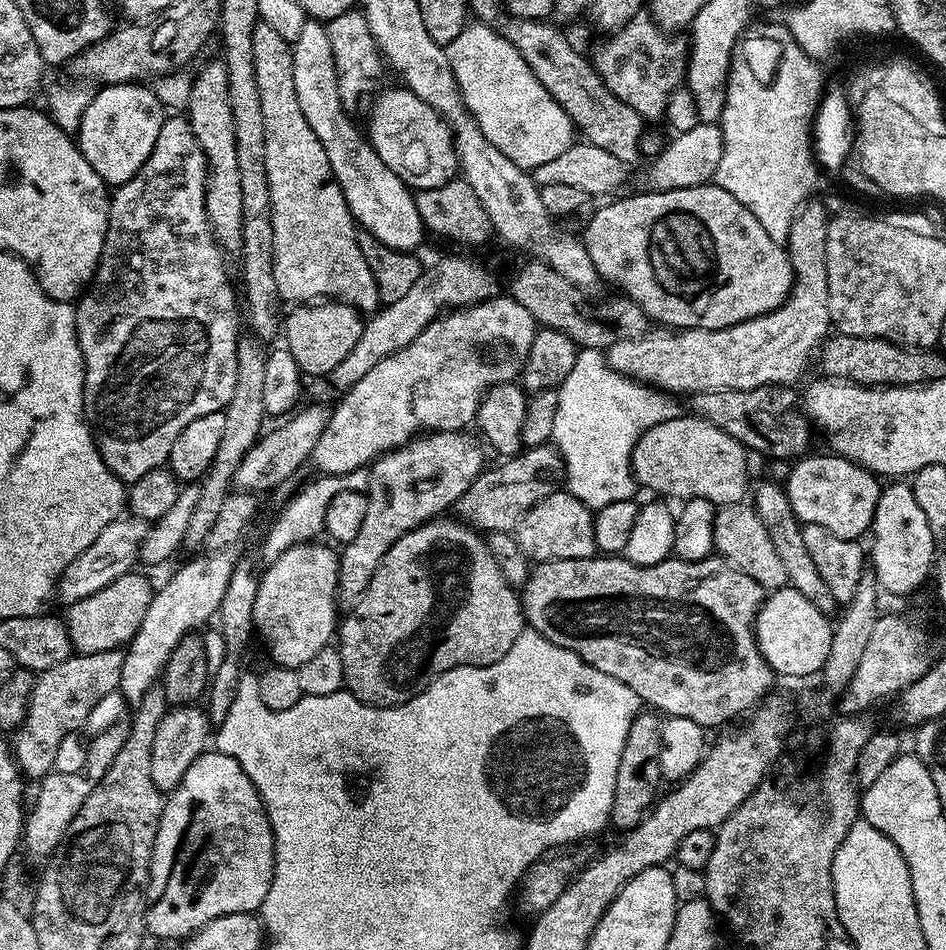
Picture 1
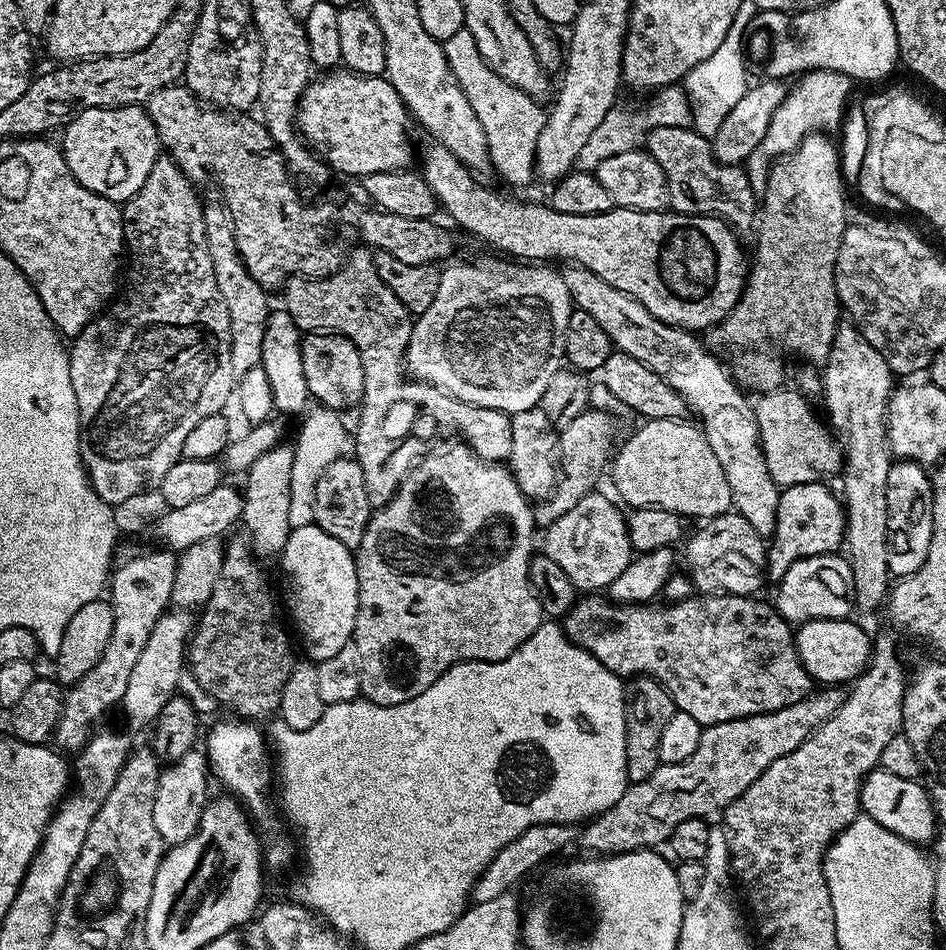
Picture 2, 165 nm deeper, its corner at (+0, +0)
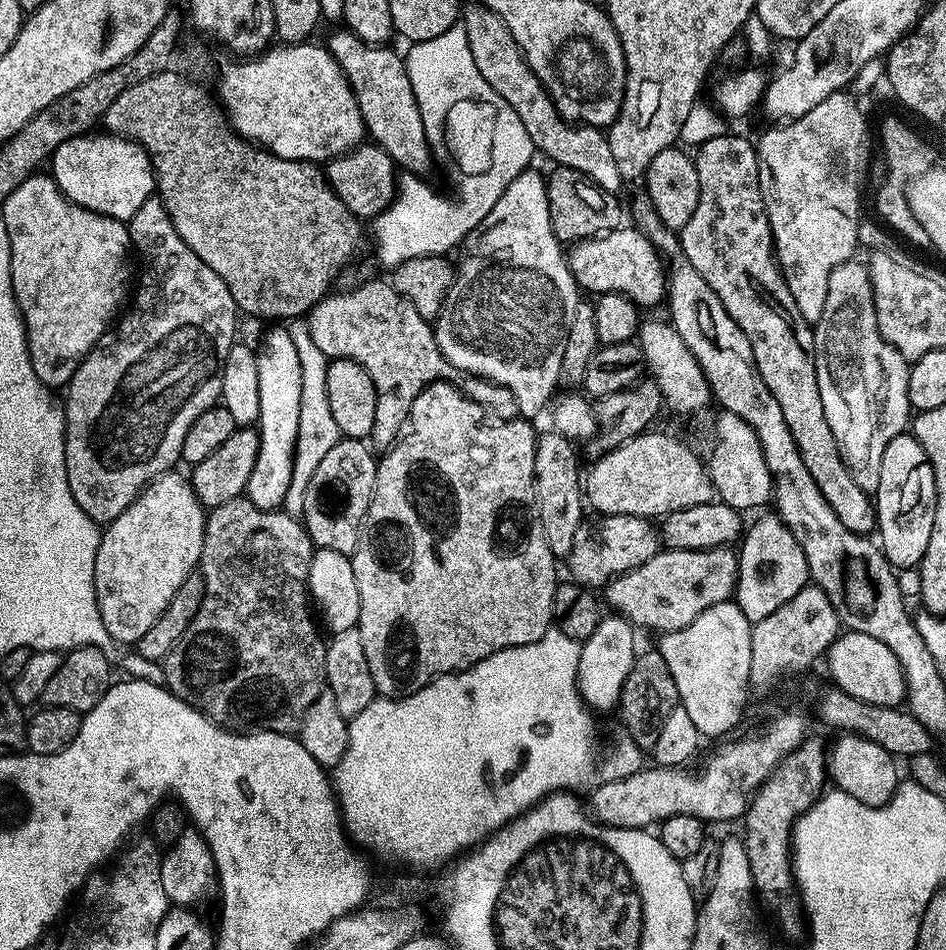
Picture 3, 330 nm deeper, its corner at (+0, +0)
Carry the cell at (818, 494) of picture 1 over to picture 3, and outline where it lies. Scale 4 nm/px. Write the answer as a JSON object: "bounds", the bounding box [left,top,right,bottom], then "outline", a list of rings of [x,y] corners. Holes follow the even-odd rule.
{"bounds":[734,514,809,622],"outline":[[[775,514],[747,525],[738,548],[738,559],[740,575],[736,577],[734,601],[752,622],[770,618],[770,614],[774,614],[778,606],[786,606],[786,602],[790,602],[798,590],[809,587],[806,554],[798,538],[794,538],[792,531]]]}

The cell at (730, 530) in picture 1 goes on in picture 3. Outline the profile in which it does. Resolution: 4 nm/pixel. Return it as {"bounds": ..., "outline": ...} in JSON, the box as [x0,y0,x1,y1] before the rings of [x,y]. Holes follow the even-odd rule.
{"bounds":[606,547,740,634],"outline":[[[731,547],[726,548],[707,548],[706,550],[678,550],[677,548],[670,548],[667,550],[661,550],[654,554],[654,558],[650,558],[646,562],[642,562],[642,566],[638,566],[634,570],[624,573],[622,576],[617,576],[615,580],[611,581],[607,585],[606,593],[608,592],[608,600],[606,596],[606,604],[609,609],[615,610],[624,619],[630,621],[637,629],[640,628],[653,628],[656,634],[672,631],[682,631],[684,629],[691,629],[698,617],[704,613],[710,606],[714,606],[715,603],[722,603],[724,601],[731,601],[733,599],[736,590],[736,577],[740,575],[740,562],[737,553],[733,551]]]}

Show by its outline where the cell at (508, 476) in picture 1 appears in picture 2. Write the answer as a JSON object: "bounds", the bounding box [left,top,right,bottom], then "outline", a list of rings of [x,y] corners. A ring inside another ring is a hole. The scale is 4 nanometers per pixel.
{"bounds":[534,410,616,529],"outline":[[[589,410],[583,412],[570,426],[558,432],[558,479],[556,488],[549,494],[546,502],[535,505],[534,519],[541,529],[548,529],[562,514],[578,506],[586,494],[597,487],[600,475],[605,475],[614,456],[612,439],[616,436],[616,424],[607,411]]]}

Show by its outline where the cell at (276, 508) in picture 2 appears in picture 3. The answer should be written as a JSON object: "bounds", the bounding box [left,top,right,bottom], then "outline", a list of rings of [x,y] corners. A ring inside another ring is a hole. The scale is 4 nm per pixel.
{"bounds":[245,326,302,510],"outline":[[[272,326],[256,348],[258,362],[259,434],[258,459],[245,488],[245,496],[259,509],[278,510],[284,503],[293,477],[293,454],[296,452],[298,419],[301,413],[302,368],[291,331]]]}

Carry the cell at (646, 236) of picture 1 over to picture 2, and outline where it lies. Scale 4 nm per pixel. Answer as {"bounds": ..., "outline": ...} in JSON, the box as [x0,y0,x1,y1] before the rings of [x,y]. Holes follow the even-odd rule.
{"bounds":[418,142,750,330],"outline":[[[432,142],[425,150],[418,165],[425,182],[436,196],[436,203],[448,211],[448,216],[460,228],[465,228],[472,236],[501,248],[508,258],[519,258],[524,262],[544,262],[547,256],[557,256],[564,262],[575,262],[579,267],[590,270],[610,282],[618,290],[630,294],[654,318],[685,330],[707,330],[715,328],[732,313],[732,308],[744,292],[746,277],[750,271],[749,261],[744,261],[744,248],[727,220],[719,216],[688,216],[684,212],[661,210],[643,212],[615,206],[602,214],[579,216],[555,212],[547,203],[519,204],[516,200],[507,200],[496,192],[491,192],[484,184],[479,184],[472,169],[467,168],[446,146]]]}

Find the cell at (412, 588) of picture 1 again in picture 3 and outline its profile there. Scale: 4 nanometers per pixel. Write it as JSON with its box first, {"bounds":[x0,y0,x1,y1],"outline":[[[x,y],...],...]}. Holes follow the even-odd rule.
{"bounds":[350,380,558,700],"outline":[[[439,380],[436,384],[426,385],[422,394],[414,398],[414,406],[410,406],[408,423],[404,431],[395,444],[379,457],[374,494],[370,498],[370,510],[364,519],[364,528],[360,531],[358,546],[350,559],[354,570],[354,582],[358,582],[358,627],[362,634],[362,646],[366,649],[370,678],[374,678],[374,686],[381,697],[400,700],[403,696],[422,690],[438,676],[473,668],[478,662],[490,658],[490,654],[538,642],[538,638],[542,638],[553,627],[552,607],[554,590],[558,583],[558,558],[546,542],[540,511],[536,505],[534,454],[538,432],[528,424],[531,423],[524,418],[503,420],[497,416],[489,416],[484,407],[471,400],[457,385]]]}

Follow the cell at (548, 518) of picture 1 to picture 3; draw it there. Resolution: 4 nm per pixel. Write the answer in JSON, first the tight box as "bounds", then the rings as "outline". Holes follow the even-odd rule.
{"bounds":[566,515,662,590],"outline":[[[601,515],[596,519],[600,520],[589,519],[581,523],[578,534],[574,534],[572,552],[566,557],[566,564],[572,571],[571,579],[577,584],[593,590],[603,589],[617,576],[642,566],[642,562],[654,558],[654,554],[661,551],[662,541],[657,525],[647,516]]]}

